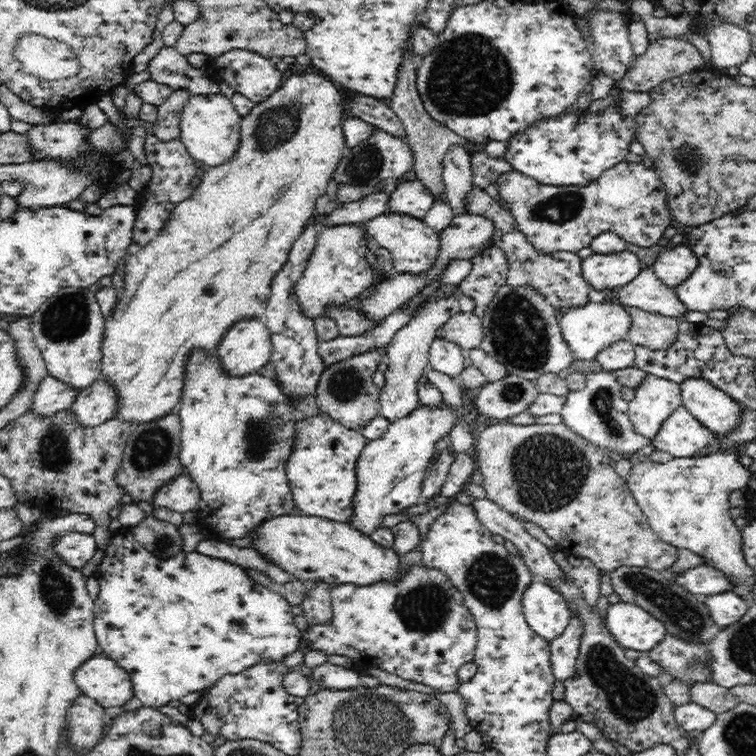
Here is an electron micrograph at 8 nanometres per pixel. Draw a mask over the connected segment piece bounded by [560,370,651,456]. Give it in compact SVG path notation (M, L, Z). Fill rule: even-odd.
M602 370L588 373L585 377L585 387L582 390L569 392L560 410L567 428L572 429L579 438L583 438L589 444L596 445L600 449L613 450L614 453L624 456L632 456L640 452L643 446L651 444L645 435L638 434L633 429L633 423L627 413L628 402L622 398L624 386L616 381L616 375L612 371Z

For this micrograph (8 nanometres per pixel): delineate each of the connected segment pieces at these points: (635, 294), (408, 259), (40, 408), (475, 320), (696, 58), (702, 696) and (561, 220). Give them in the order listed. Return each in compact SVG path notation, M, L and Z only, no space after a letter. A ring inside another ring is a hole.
M643 267L636 278L618 287L614 296L622 305L672 317L684 315L687 306L676 296L673 287L664 284L653 267Z
M386 212L362 223L365 232L378 242L378 246L387 248L393 259L393 273L408 273L418 276L433 267L441 253L439 232L426 225L423 219L398 213Z
M47 375L34 393L31 410L40 415L56 414L58 410L70 409L77 394L78 390L74 390L73 386Z
M471 312L453 314L438 330L438 337L456 343L465 352L479 346L484 333L481 317Z
M662 38L651 44L644 55L636 57L629 70L618 82L618 86L630 92L648 92L651 87L662 84L668 78L703 67L705 67L704 58L690 42L677 38Z
M712 681L695 682L689 686L689 691L692 701L716 714L732 710L740 702L740 699L734 696L728 688Z
M618 162L616 166L602 172L598 180L587 183L586 186L546 185L516 170L500 174L495 183L498 185L498 199L515 217L520 232L525 234L530 244L545 254L554 252L577 254L582 248L588 248L593 238L602 233L617 234L627 243L641 247L654 246L664 236L666 228L675 225L670 216L670 209L666 206L666 189L663 188L658 173L648 169L642 162Z

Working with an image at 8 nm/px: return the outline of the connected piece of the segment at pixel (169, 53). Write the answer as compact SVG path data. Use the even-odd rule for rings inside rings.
M162 47L160 52L148 62L147 70L150 72L152 80L171 86L173 89L186 89L194 95L218 94L218 92L221 92L219 83L208 75L204 68L196 69L192 67L187 58L179 54L175 47Z

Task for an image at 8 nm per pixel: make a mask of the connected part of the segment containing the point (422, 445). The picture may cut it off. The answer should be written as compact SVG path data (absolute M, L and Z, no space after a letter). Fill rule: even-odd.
M445 402L434 409L422 408L420 404L408 416L391 422L382 437L368 440L355 467L357 486L351 506L352 516L346 524L360 534L371 536L382 527L382 520L387 516L421 503L422 484L438 454L436 444L458 424L458 418L458 410Z

